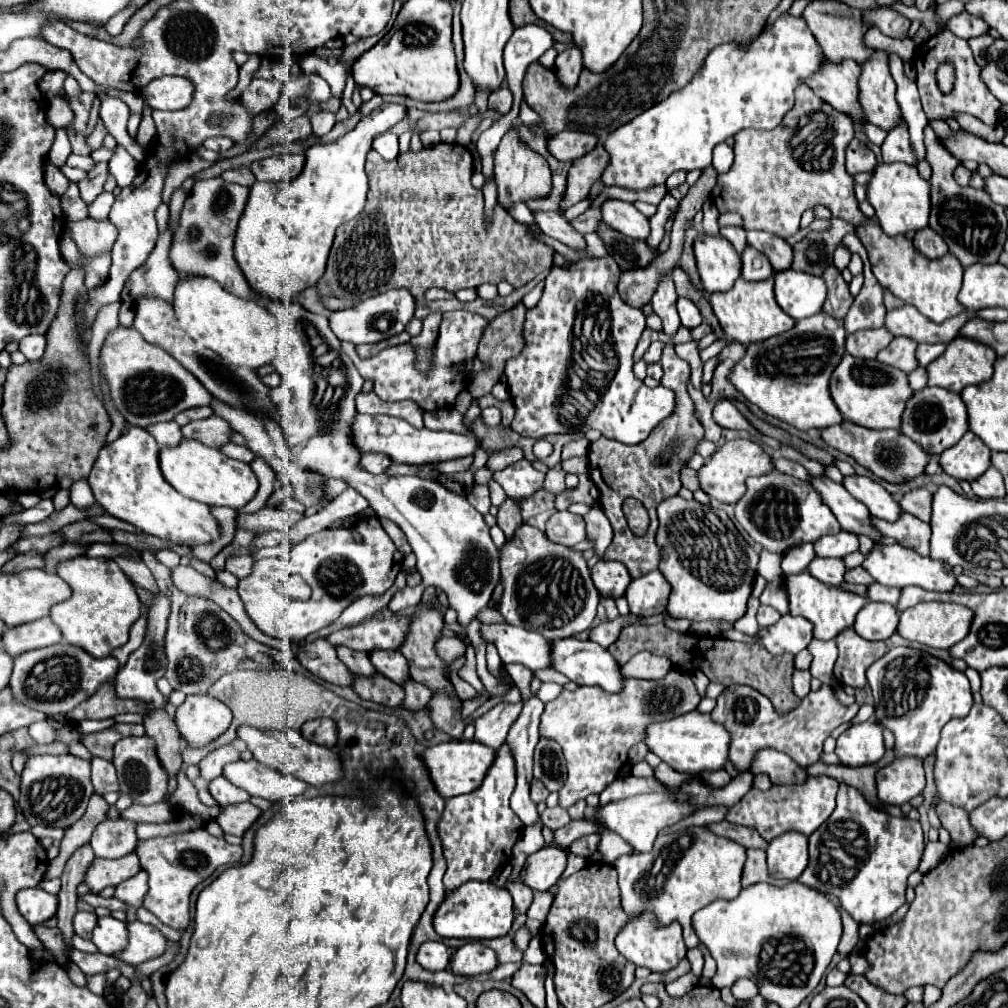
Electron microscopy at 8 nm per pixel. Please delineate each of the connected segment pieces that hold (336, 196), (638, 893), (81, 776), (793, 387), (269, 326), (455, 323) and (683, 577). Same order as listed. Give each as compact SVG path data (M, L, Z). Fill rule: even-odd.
M382 105L334 143L310 147L304 171L296 179L280 183L256 181L250 187L246 209L238 221L234 257L260 295L290 301L302 289L316 285L324 273L336 229L358 217L366 205L368 175L364 161L374 135L388 131L406 117L404 113L402 105Z
M686 827L674 833L666 833L660 835L654 843L654 849L650 853L632 853L632 855L622 855L618 857L612 865L618 871L618 883L620 883L620 891L622 891L622 901L624 901L624 911L634 917L636 913L642 913L644 909L652 909L658 917L658 921L662 925L668 925L672 921L680 921L682 929L684 929L684 941L686 947L692 949L696 947L700 941L696 937L696 933L692 933L692 915L710 905L712 901L718 899L734 899L740 889L742 889L742 869L744 869L744 861L746 861L746 849L742 845L738 845L736 841L730 841L728 837L718 837L716 833L712 833L708 827ZM656 879L664 881L662 887L656 891L656 895L650 895L644 887L642 881L650 881Z
M34 755L26 761L20 783L20 811L34 825L52 825L68 829L86 811L86 803L94 793L90 781L90 763L74 755Z
M818 313L798 321L788 333L780 337L772 337L760 345L748 345L744 359L732 369L730 381L750 403L758 405L764 413L788 421L802 431L812 427L824 429L830 425L840 425L844 417L832 401L830 379L846 355L846 331L842 321L832 323L834 327L828 327L826 315Z
M182 275L174 289L174 313L180 327L194 341L216 351L220 357L232 363L258 369L276 357L276 317L264 307L228 293L212 277Z
M452 311L452 313L444 313L442 317L442 325L440 325L440 335L436 341L436 351L434 351L434 365L430 369L430 373L424 377L414 369L414 349L410 343L404 345L396 345L396 347L388 347L384 351L380 351L376 357L370 357L368 363L362 361L356 351L354 351L354 343L350 341L342 341L342 349L344 353L348 353L348 357L352 357L356 369L360 371L360 375L364 379L374 379L374 393L382 399L382 401L402 401L402 399L412 399L416 401L424 411L434 411L434 409L442 409L442 407L452 407L456 395L466 389L468 379L454 373L454 367L466 359L472 359L476 355L476 347L482 335L484 325L488 325L488 321L476 313L470 311Z
M670 497L658 505L658 519L660 527L656 533L656 543L660 545L662 561L660 573L672 585L668 613L674 619L690 619L690 621L726 621L736 623L740 617L746 615L748 599L752 595L752 585L756 579L758 567L758 553L744 541L738 533L730 517L722 509L714 509L710 505L702 505L698 501L684 501L682 497Z

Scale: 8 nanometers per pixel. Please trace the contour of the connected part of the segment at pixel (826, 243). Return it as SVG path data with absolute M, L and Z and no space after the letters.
M830 217L830 227L824 231L810 231L802 241L794 245L792 267L796 271L806 271L812 275L822 275L824 265L832 263L834 247L842 241L846 233L852 233L852 225L846 221Z

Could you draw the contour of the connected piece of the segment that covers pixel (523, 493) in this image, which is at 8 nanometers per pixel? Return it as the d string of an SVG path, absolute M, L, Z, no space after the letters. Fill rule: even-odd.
M522 459L516 465L510 465L502 471L496 471L494 481L504 487L508 497L526 499L542 487L544 473L536 471L528 459Z

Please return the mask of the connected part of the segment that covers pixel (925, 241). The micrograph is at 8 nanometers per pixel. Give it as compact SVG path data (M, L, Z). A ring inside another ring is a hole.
M930 227L916 231L914 247L928 259L938 259L938 257L944 257L948 253L944 239L936 231L932 231Z

